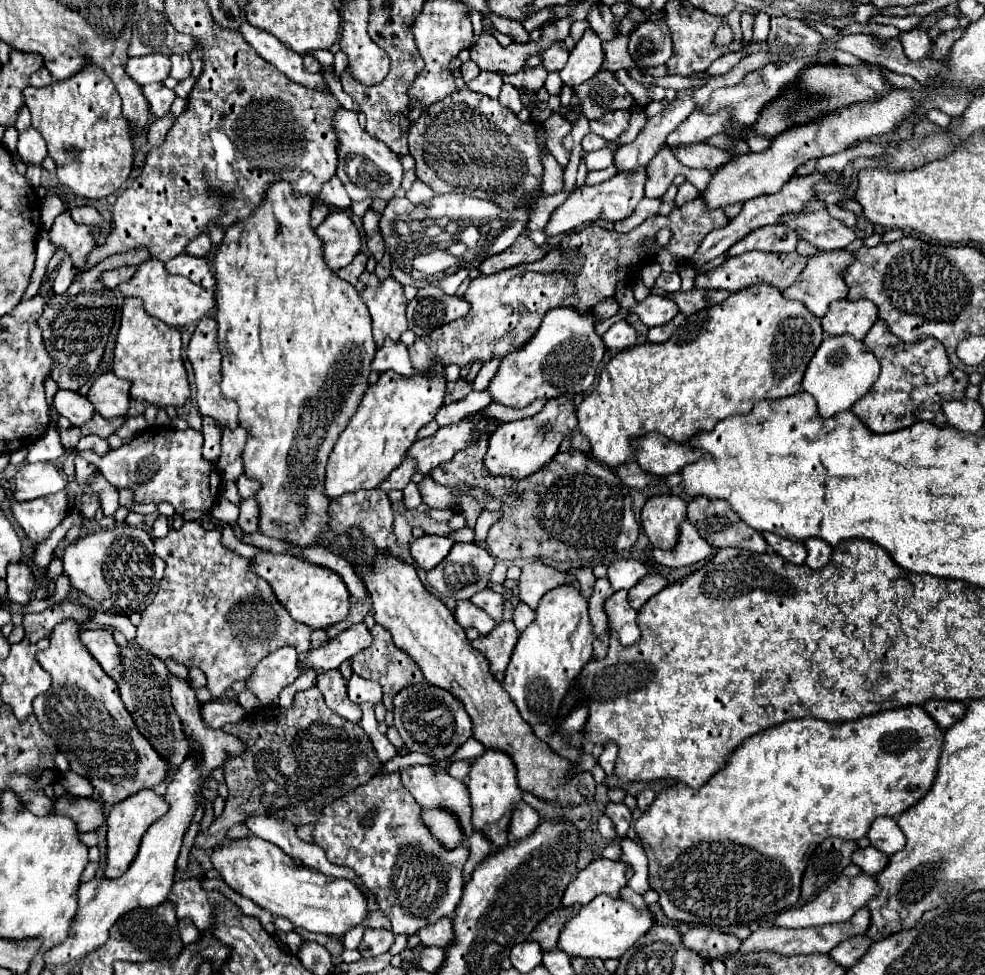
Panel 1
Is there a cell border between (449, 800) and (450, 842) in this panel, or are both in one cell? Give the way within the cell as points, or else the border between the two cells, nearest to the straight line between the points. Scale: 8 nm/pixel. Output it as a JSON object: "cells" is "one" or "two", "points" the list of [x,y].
{"cells":"two","points":[[421,809],[443,809],[443,811],[449,811],[449,813],[452,813],[457,818],[457,821],[460,821],[465,837]]}

